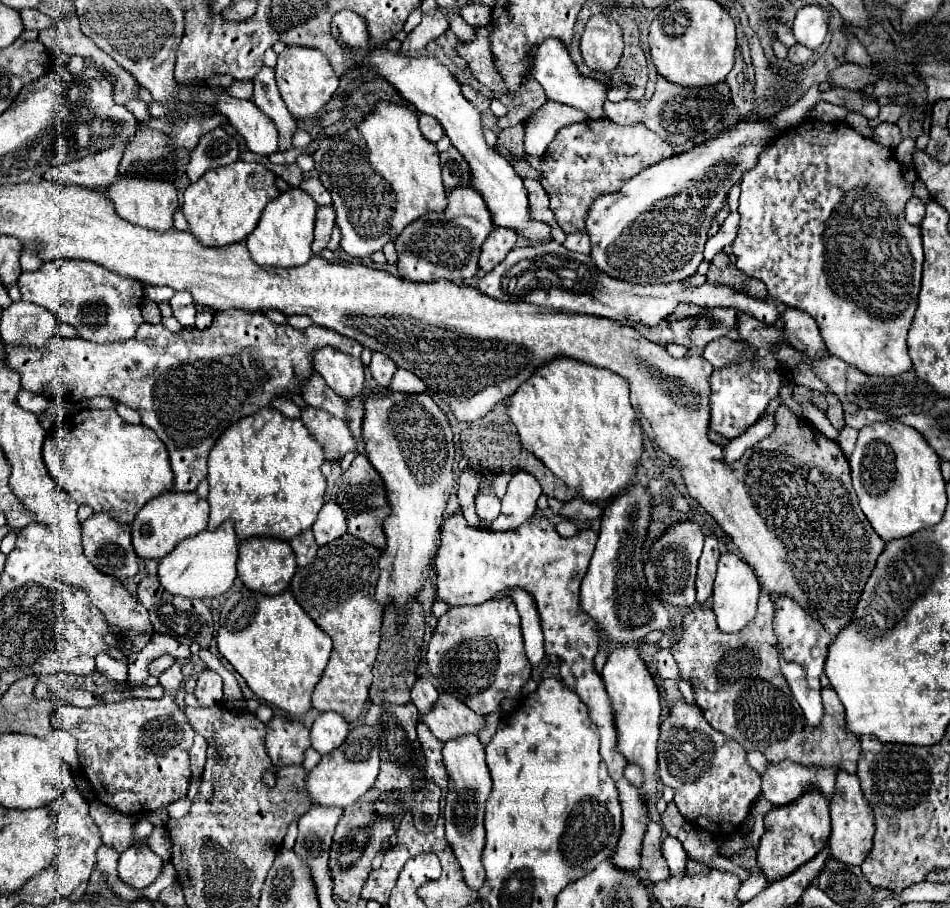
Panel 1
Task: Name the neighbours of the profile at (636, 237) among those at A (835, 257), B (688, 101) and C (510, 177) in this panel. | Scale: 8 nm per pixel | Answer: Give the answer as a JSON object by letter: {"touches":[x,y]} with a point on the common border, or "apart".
{"A":{"touches":[758,157]},"B":{"touches":[720,132]},"C":"apart"}

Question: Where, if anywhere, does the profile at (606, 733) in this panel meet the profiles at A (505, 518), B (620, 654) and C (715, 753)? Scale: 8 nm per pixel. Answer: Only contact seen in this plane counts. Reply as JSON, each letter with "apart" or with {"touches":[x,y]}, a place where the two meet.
{"A":{"touches":[511,529]},"B":{"touches":[614,718]},"C":"apart"}

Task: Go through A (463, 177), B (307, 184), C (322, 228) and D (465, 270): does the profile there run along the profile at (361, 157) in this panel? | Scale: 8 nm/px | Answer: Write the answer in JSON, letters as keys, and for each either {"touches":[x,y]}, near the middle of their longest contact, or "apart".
{"A":{"touches":[441,174]},"B":{"touches":[326,189]},"C":{"touches":[335,214]},"D":{"touches":[425,215]}}

